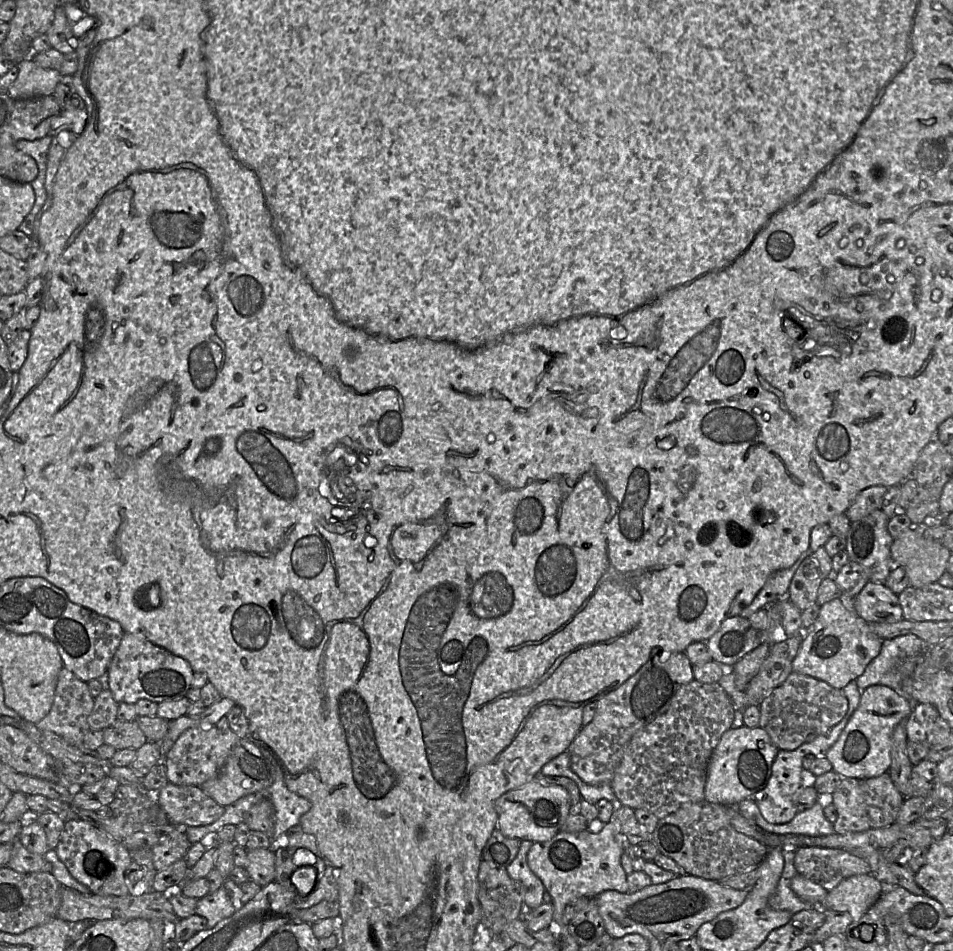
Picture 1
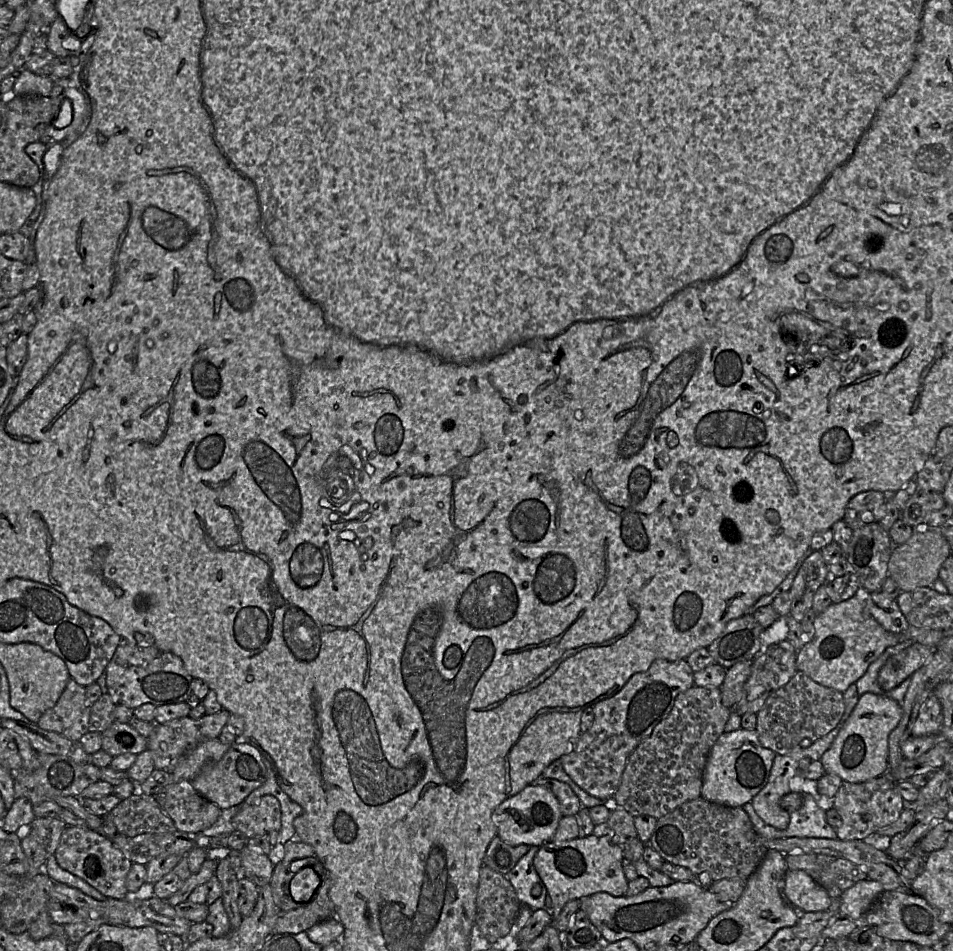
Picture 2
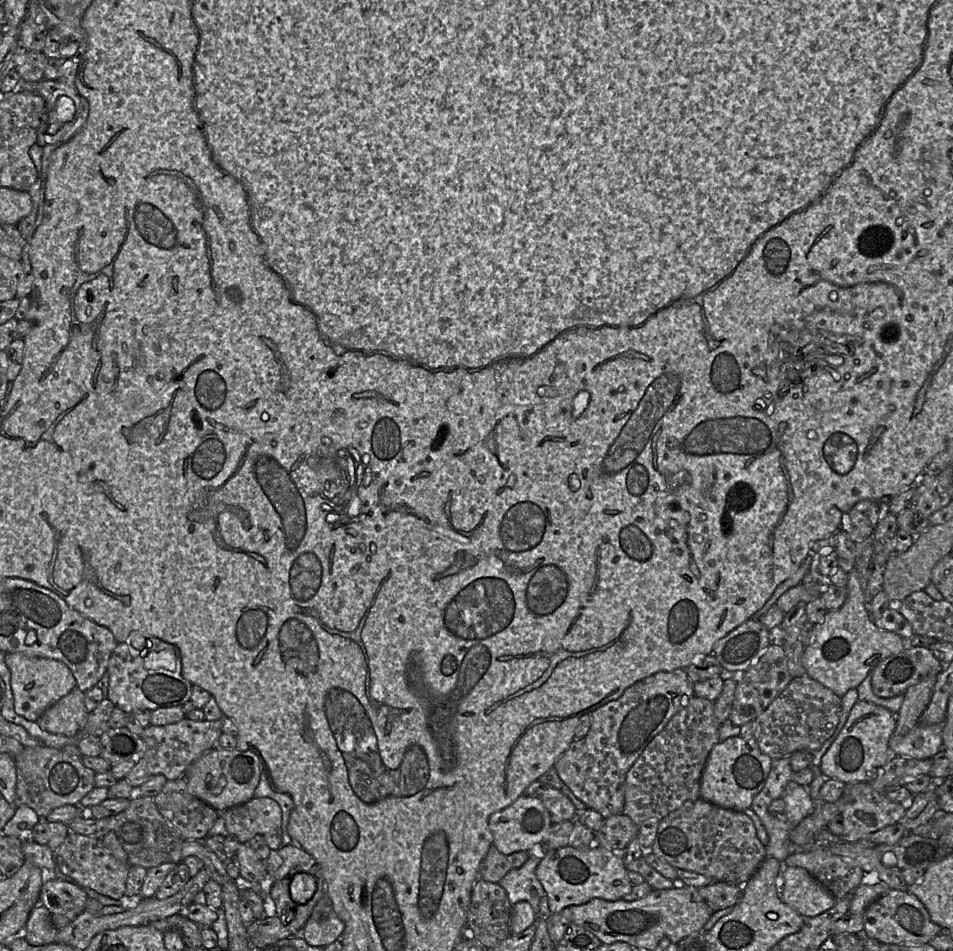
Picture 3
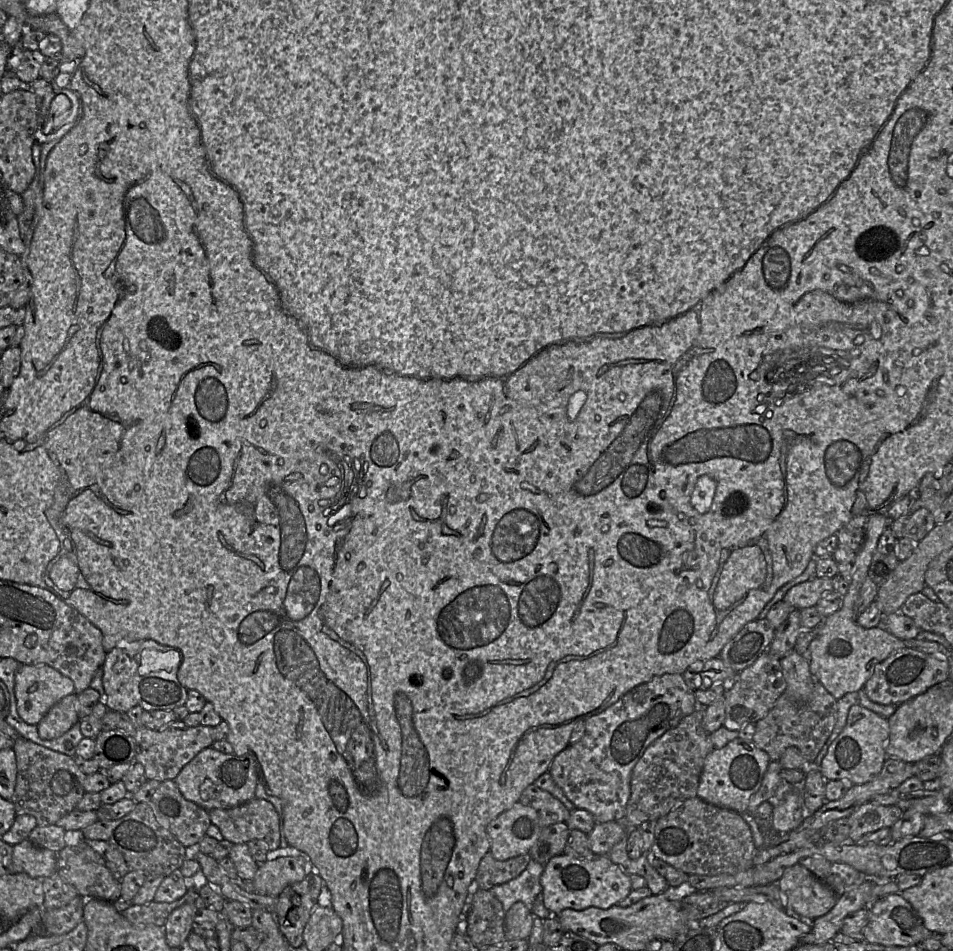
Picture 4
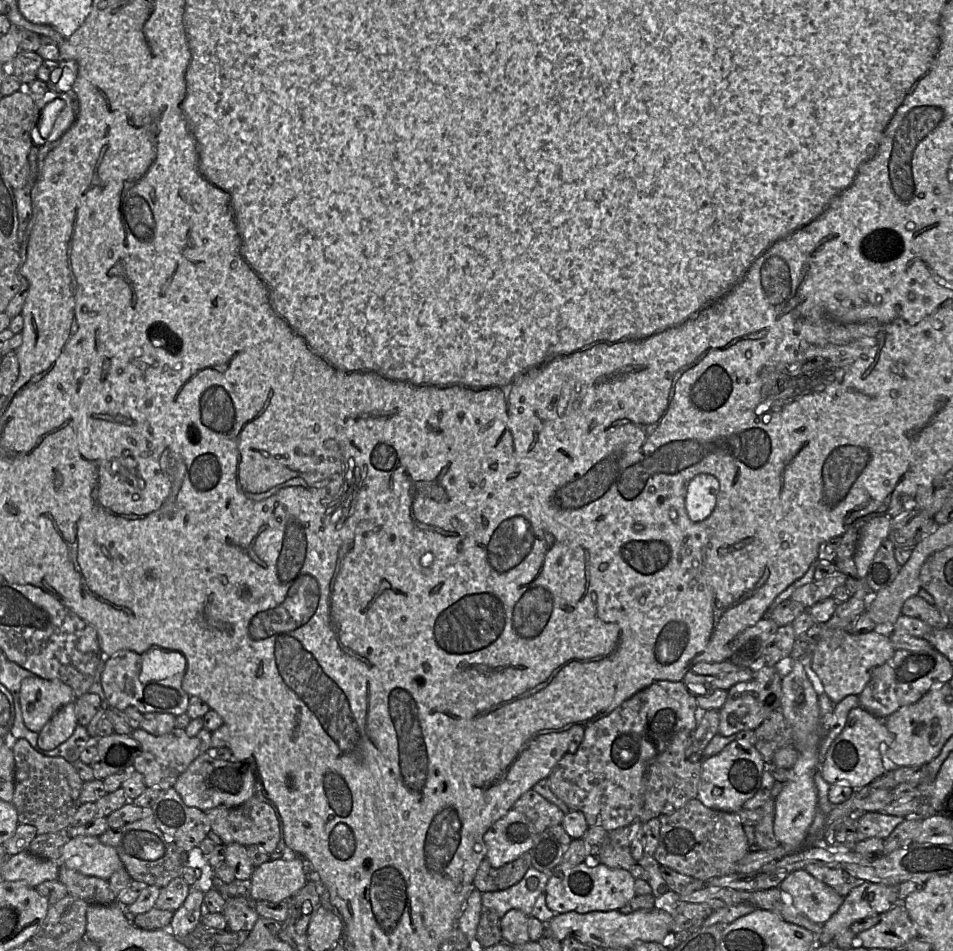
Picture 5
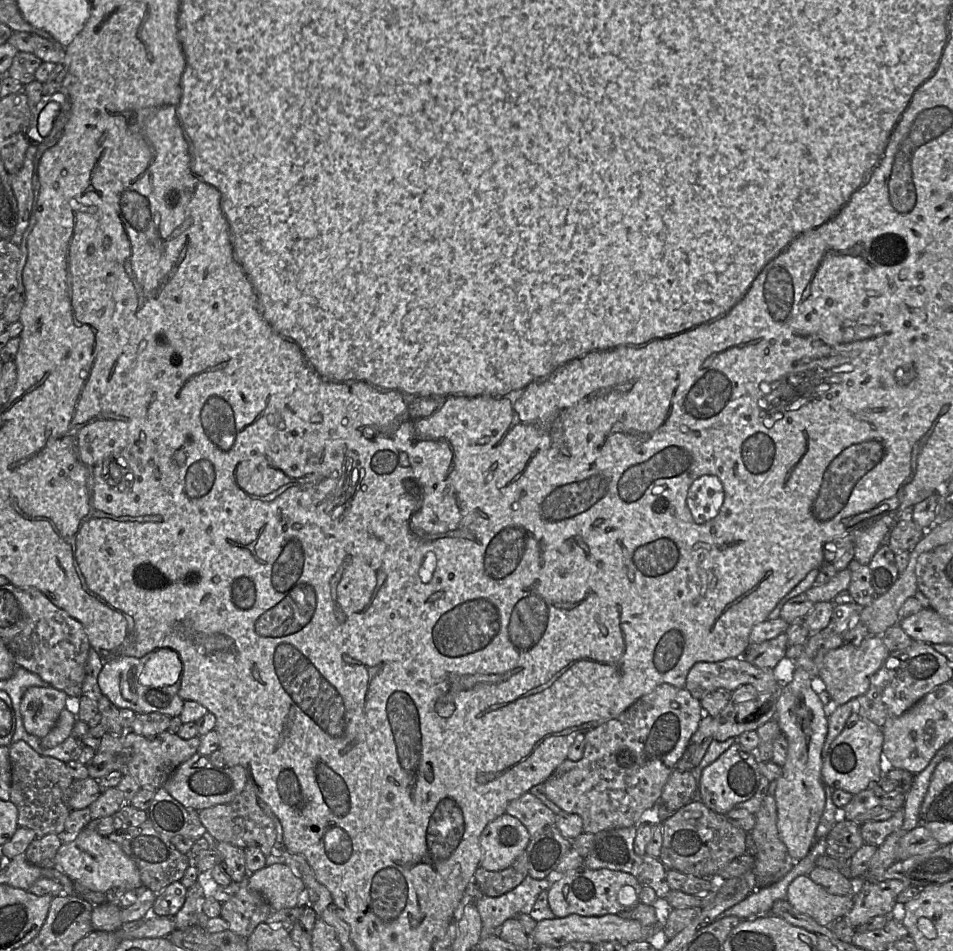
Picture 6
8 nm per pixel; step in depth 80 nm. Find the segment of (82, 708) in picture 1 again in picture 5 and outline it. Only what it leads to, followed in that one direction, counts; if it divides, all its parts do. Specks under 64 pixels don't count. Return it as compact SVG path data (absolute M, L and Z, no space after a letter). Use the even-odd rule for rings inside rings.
M76 700L59 709L38 733L38 747L51 750L65 742L78 724Z

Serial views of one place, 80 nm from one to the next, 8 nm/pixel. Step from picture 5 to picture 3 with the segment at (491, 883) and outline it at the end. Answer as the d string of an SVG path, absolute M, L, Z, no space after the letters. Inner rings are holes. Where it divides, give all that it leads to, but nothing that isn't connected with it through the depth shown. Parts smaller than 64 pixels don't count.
M492 844L481 862L479 878L498 883L509 871L520 868L528 860L528 851L518 851L504 855Z

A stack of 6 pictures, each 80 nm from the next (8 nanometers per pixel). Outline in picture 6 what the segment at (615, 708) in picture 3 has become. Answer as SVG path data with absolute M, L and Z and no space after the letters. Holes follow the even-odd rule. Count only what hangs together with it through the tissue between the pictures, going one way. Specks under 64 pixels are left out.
M667 683L658 685L650 693L638 699L618 717L603 722L584 734L583 757L578 761L571 761L567 758L554 770L551 776L544 782L547 798L564 812L579 815L583 823L583 832L586 833L595 835L605 830L637 826L640 822L642 813L659 802L663 787L667 782L669 775L673 769L675 769L676 763L685 752L690 738L697 730L701 717L702 707L700 701L694 698L685 687L679 688Z

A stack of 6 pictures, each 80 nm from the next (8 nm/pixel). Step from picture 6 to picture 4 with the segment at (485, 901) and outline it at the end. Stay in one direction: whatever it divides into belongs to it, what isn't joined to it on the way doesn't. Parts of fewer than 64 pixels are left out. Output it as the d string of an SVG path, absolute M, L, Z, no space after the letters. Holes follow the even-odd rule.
M531 859L527 868L518 877L490 889L502 903L506 913L516 902L524 903L532 911L536 897L543 891L540 878L544 867Z

